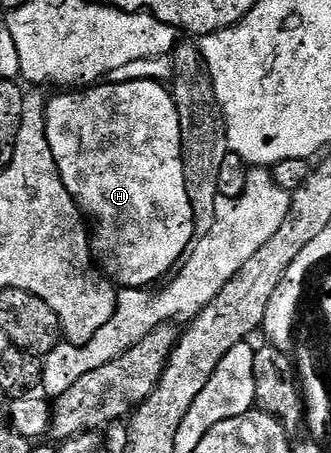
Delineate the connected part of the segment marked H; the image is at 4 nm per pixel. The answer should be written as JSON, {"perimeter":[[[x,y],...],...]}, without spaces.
{"perimeter":[[[148,80],[95,84],[86,89],[78,88],[73,92],[60,93],[64,94],[58,94],[54,99],[51,97],[46,103],[46,135],[52,148],[52,156],[56,160],[56,168],[64,180],[64,188],[68,188],[83,215],[92,223],[92,229],[89,231],[90,253],[94,255],[95,263],[111,282],[122,288],[150,288],[153,287],[153,282],[161,283],[183,261],[184,255],[191,249],[196,238],[192,201],[188,198],[188,189],[185,188],[182,167],[180,116],[176,112],[173,93],[163,83]]]}

